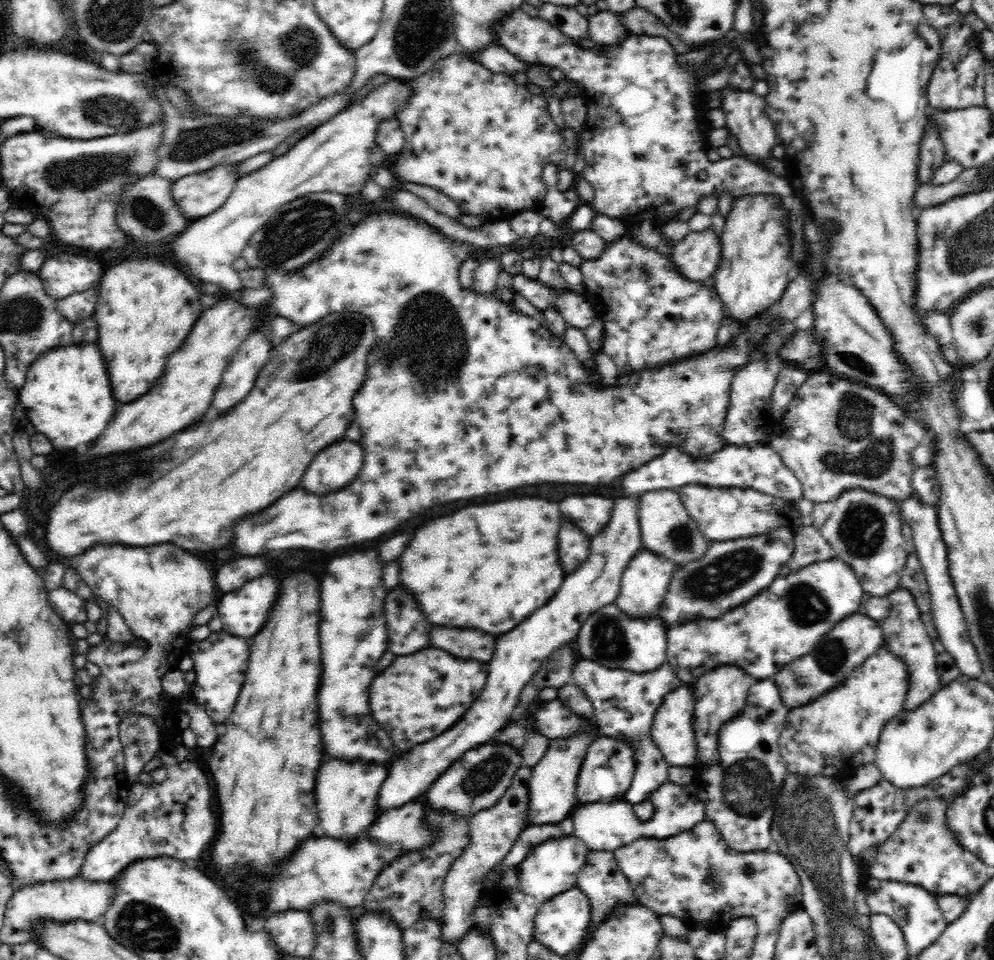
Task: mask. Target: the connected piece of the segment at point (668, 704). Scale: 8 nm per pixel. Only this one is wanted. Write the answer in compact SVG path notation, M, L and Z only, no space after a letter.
M684 685L676 688L658 705L651 728L651 739L653 743L662 751L664 760L670 766L692 767L696 760L697 753L695 730L693 727L693 716L695 714L695 698L690 692L691 687Z

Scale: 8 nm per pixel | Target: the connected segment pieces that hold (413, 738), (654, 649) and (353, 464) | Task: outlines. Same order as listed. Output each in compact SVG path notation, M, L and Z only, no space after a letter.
M428 646L409 655L396 656L388 668L379 672L369 686L369 713L388 732L392 745L403 752L442 734L464 716L483 692L488 665L486 661L464 659Z
M616 601L599 608L581 624L576 636L580 659L590 660L609 669L648 672L666 663L667 626L658 617L634 617L618 607Z
M346 438L336 440L316 454L304 472L301 486L315 494L326 494L344 488L344 485L356 478L362 460L364 450L360 444Z

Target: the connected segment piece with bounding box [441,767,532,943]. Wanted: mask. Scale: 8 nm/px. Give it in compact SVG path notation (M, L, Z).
M518 767L512 784L503 797L492 807L478 812L468 819L470 823L470 845L460 858L452 864L444 878L443 898L445 899L444 917L441 922L442 936L449 943L456 943L472 930L472 910L482 892L484 876L492 871L507 856L519 834L528 826L528 782L531 767Z

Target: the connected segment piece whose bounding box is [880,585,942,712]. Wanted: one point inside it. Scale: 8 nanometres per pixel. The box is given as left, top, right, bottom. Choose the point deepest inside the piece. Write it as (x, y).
(905, 635)

